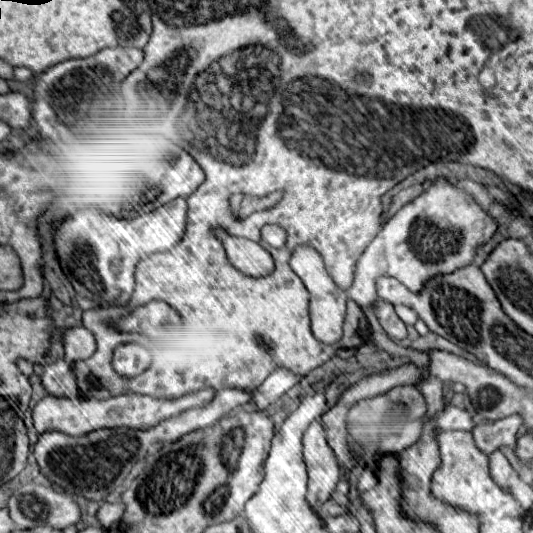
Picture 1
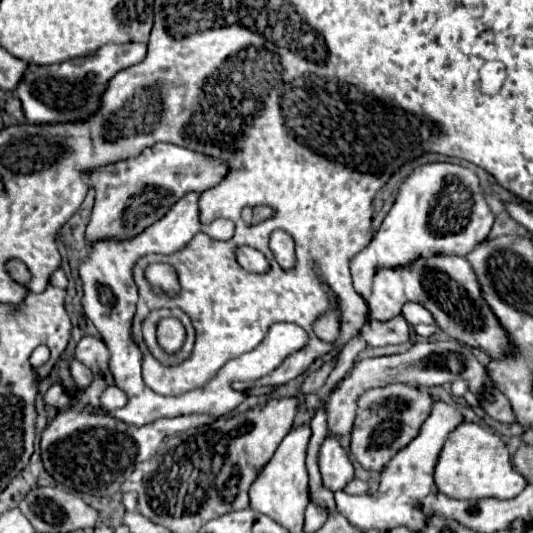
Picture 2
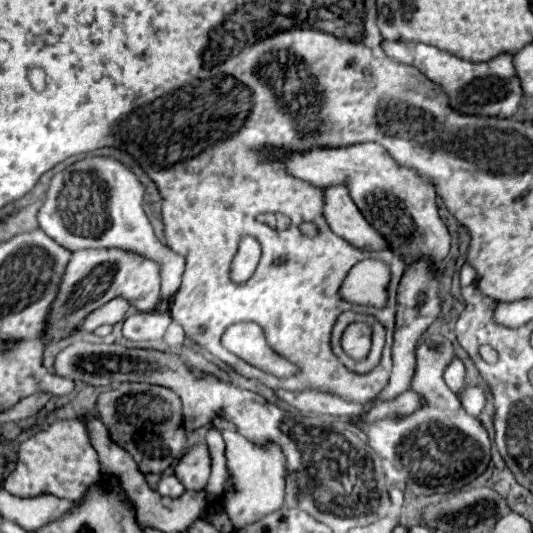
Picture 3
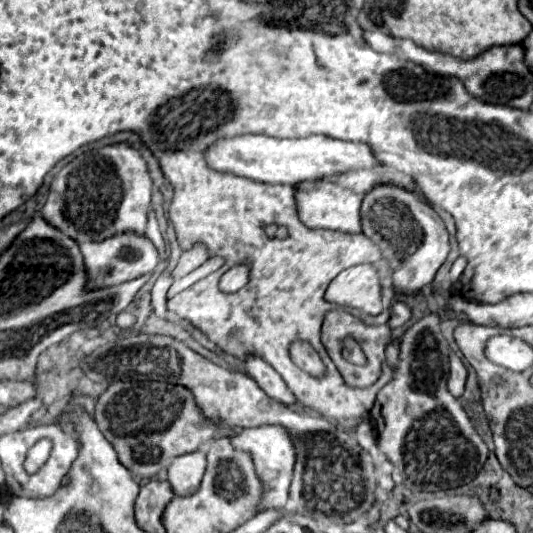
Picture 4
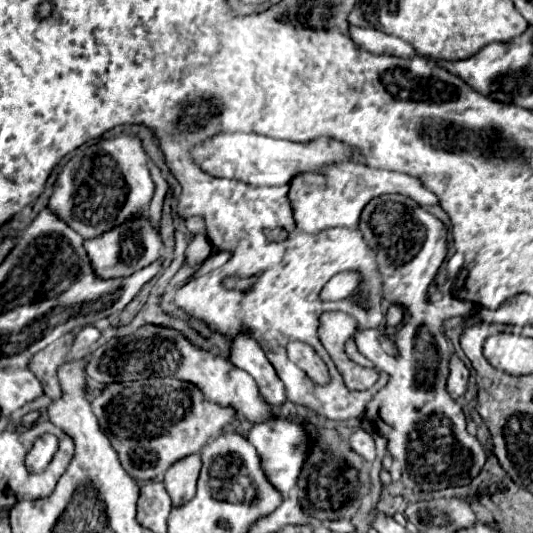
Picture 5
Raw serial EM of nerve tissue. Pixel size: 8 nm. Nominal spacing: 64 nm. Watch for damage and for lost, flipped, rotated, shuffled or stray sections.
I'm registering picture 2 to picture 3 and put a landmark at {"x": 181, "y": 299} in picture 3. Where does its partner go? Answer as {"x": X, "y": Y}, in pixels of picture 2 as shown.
{"x": 351, "y": 299}

